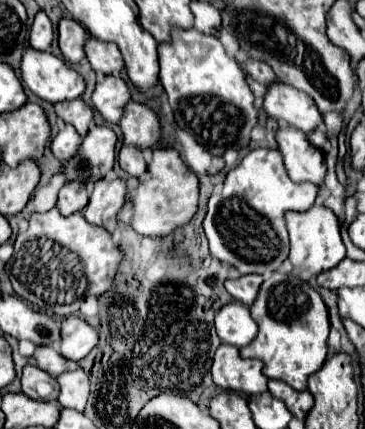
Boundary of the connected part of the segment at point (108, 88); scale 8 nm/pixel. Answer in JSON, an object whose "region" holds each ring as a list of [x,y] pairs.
{"region":[[[105,75],[95,85],[95,91],[91,95],[91,105],[101,113],[101,117],[107,123],[117,123],[129,99],[131,95],[125,81],[119,75]]]}

